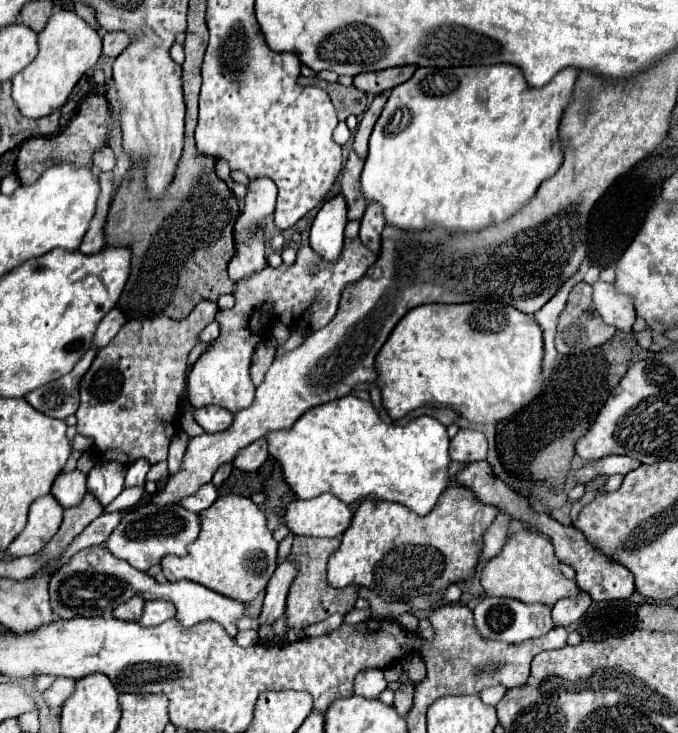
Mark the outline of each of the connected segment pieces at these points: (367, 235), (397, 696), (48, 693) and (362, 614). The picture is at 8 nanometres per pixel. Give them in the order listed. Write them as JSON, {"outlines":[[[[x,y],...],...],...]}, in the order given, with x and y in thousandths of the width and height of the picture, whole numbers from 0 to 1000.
{"outlines":[[[[543,277],[540,291],[531,302],[531,326],[540,337],[546,337],[549,342],[560,342],[560,318],[569,307],[563,282],[558,277]]],[[[593,932],[590,940],[581,945],[581,967],[587,970],[587,975],[599,975],[599,970],[608,965],[608,954],[611,954],[611,935],[608,932]]],[[[86,924],[74,940],[65,943],[65,956],[71,962],[74,975],[88,975],[88,965],[97,956],[97,951],[109,943],[109,926],[97,926],[97,924]]],[[[522,831],[513,839],[507,839],[507,850],[516,850],[516,853],[528,853],[543,844],[546,844],[546,831]]]]}

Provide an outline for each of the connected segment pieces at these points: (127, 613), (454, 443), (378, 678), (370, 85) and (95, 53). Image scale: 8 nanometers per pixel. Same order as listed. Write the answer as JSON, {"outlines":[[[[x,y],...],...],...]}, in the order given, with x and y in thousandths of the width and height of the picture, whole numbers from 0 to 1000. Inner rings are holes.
{"outlines":[[[[198,814],[198,817],[174,825],[174,828],[165,834],[165,839],[168,839],[171,844],[180,844],[180,847],[204,847],[206,839],[209,839],[209,828],[212,828],[212,817]]],[[[678,585],[670,599],[664,599],[664,626],[678,632],[717,626],[720,602],[711,588]]],[[[537,913],[525,921],[522,926],[522,948],[534,948],[534,951],[558,951],[566,940],[569,940],[569,926],[563,921],[560,913]]],[[[581,91],[581,94],[552,97],[552,100],[531,100],[522,105],[519,116],[537,127],[560,130],[560,127],[575,124],[584,116],[602,111],[611,97],[614,97],[614,91]]],[[[86,15],[56,48],[59,70],[53,80],[18,108],[18,132],[32,157],[68,160],[94,146],[115,108],[142,89],[150,67],[150,50],[109,15]]]]}

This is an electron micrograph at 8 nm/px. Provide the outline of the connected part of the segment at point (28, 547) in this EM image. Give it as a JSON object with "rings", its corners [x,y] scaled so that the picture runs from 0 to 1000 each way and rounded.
{"rings":[[[77,673],[56,678],[44,689],[41,714],[35,724],[15,741],[12,754],[18,760],[35,760],[56,754],[86,724],[91,714],[94,692],[80,681]]]}

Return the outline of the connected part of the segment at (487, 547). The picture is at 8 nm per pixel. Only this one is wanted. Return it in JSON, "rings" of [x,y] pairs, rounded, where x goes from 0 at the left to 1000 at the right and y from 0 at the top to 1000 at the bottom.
{"rings":[[[735,700],[732,708],[726,711],[726,716],[714,724],[714,744],[711,744],[711,754],[705,760],[705,765],[720,765],[726,760],[732,760],[740,749],[740,744],[746,741],[746,724],[749,724],[749,711],[755,705],[749,700]]]}

